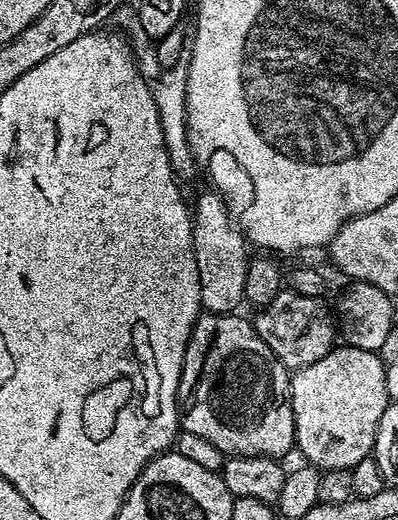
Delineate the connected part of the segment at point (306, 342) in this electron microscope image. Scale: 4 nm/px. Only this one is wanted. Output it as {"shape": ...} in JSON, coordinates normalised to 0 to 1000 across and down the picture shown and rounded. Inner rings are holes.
{"shape":[[[706,556],[676,585],[641,600],[638,627],[648,648],[678,663],[714,706],[751,710],[789,702],[789,694],[809,694],[809,687],[847,665],[849,621],[814,583],[812,573],[769,571],[731,556]]]}

